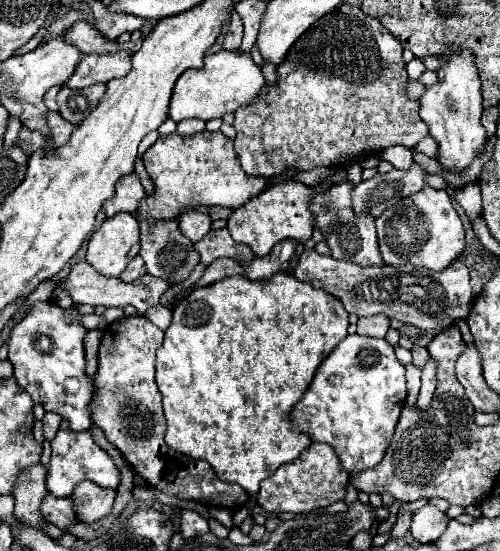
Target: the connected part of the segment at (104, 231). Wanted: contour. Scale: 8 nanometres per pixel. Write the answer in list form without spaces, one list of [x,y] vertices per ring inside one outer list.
[[[119,212],[103,222],[87,244],[87,262],[103,276],[119,276],[139,252],[139,220]]]

